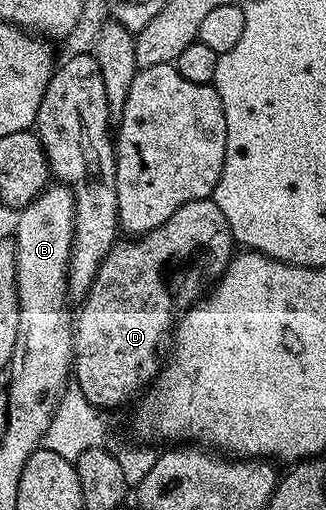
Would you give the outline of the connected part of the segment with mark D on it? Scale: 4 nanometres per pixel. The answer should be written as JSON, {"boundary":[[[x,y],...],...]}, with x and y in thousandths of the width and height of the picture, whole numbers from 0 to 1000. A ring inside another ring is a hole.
{"boundary":[[[650,386],[586,392],[574,400],[561,400],[561,408],[549,408],[549,416],[531,418],[525,422],[525,431],[488,439],[488,447],[411,465],[405,471],[383,473],[396,475],[380,475],[380,471],[362,473],[347,488],[334,492],[328,504],[310,514],[310,524],[273,567],[273,575],[258,582],[255,592],[261,592],[261,596],[252,600],[248,612],[233,614],[230,645],[224,651],[227,706],[221,731],[230,735],[230,753],[255,769],[255,776],[276,792],[322,808],[334,808],[344,796],[371,796],[380,788],[396,786],[405,790],[411,782],[466,751],[469,743],[494,731],[494,720],[500,716],[494,676],[500,676],[503,671],[509,676],[525,649],[543,637],[546,624],[552,624],[580,602],[604,598],[604,594],[663,561],[675,545],[690,539],[690,529],[702,524],[702,512],[715,508],[721,496],[715,457],[696,439],[696,424],[684,424],[684,416],[672,416],[672,400],[660,400]]]}

